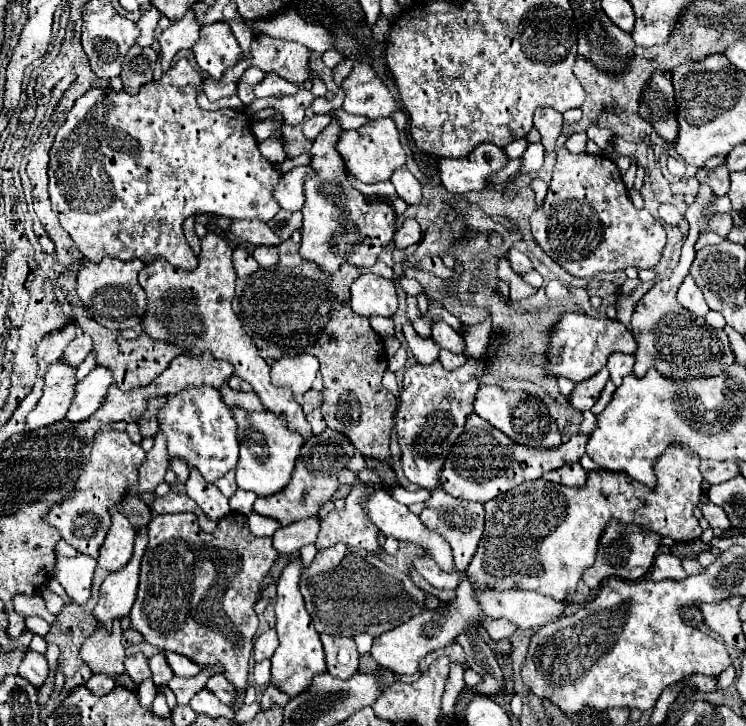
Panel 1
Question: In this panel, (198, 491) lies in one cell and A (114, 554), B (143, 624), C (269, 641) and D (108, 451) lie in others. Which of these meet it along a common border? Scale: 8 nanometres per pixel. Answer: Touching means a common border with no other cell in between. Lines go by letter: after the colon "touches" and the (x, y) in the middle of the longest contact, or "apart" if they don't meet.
A: apart
B: touches (225, 516)
C: apart
D: apart

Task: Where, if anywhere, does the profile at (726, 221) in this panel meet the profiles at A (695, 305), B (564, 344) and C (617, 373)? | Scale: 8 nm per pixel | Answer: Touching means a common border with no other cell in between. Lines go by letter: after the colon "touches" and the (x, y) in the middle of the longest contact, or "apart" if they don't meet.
A: touches (683, 305)
B: touches (635, 341)
C: touches (634, 363)

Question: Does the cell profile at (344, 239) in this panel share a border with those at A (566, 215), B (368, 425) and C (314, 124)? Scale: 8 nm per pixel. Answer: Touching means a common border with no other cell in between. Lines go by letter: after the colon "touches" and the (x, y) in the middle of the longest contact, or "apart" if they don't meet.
A: apart
B: touches (335, 270)
C: touches (321, 131)

